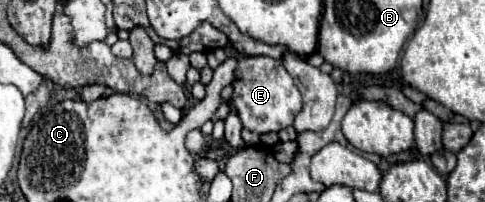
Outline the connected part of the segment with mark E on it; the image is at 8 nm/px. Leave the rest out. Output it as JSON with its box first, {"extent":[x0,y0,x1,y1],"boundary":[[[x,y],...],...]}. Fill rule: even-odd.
{"extent":[230,57,302,135],"boundary":[[[244,57],[234,71],[232,87],[234,93],[230,103],[238,113],[242,127],[258,135],[264,135],[268,131],[280,131],[292,125],[296,113],[302,109],[302,97],[292,77],[284,69],[282,61],[276,61],[272,57]]]}

